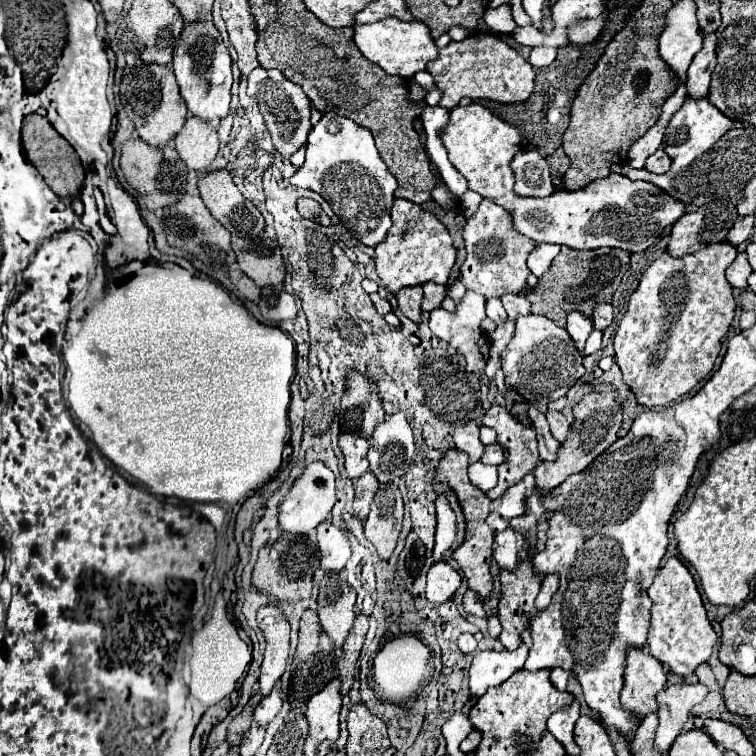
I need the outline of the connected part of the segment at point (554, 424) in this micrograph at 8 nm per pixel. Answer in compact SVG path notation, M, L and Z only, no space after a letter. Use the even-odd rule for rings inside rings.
M548 411L546 417L548 417L548 423L550 423L550 431L552 431L552 435L562 443L562 441L566 439L568 429L570 429L568 419L566 419L560 411Z

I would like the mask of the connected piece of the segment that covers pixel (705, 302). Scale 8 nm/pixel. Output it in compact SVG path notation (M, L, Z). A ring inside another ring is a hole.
M728 241L708 245L684 257L672 257L664 251L644 271L638 289L632 293L628 301L628 311L622 317L618 331L614 335L614 351L616 351L614 359L622 371L624 383L632 389L640 405L650 409L664 407L686 395L700 381L708 379L720 353L722 337L726 337L738 307L732 295L732 285L726 281L726 269L736 259L738 253L740 253L738 247Z

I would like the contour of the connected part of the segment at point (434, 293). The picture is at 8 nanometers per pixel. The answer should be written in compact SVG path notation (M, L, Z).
M424 283L424 301L422 301L422 311L430 313L438 309L446 297L446 287L438 283Z

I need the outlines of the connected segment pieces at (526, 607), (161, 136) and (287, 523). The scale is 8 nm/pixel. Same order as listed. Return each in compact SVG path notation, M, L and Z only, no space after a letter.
M522 561L514 573L500 571L502 597L500 597L500 623L502 633L500 641L506 649L516 649L524 625L538 613L534 599L540 591L540 579L532 571L530 561Z
M126 55L120 99L126 115L134 121L140 139L152 147L166 147L168 141L172 141L180 133L180 127L186 123L186 103L178 93L178 83L172 69L162 65L148 65L136 55Z
M310 463L302 477L294 481L292 489L284 497L284 501L278 505L278 523L284 533L290 535L308 535L312 529L316 529L320 523L324 523L330 517L330 511L336 501L336 487L334 487L334 473L322 463Z

